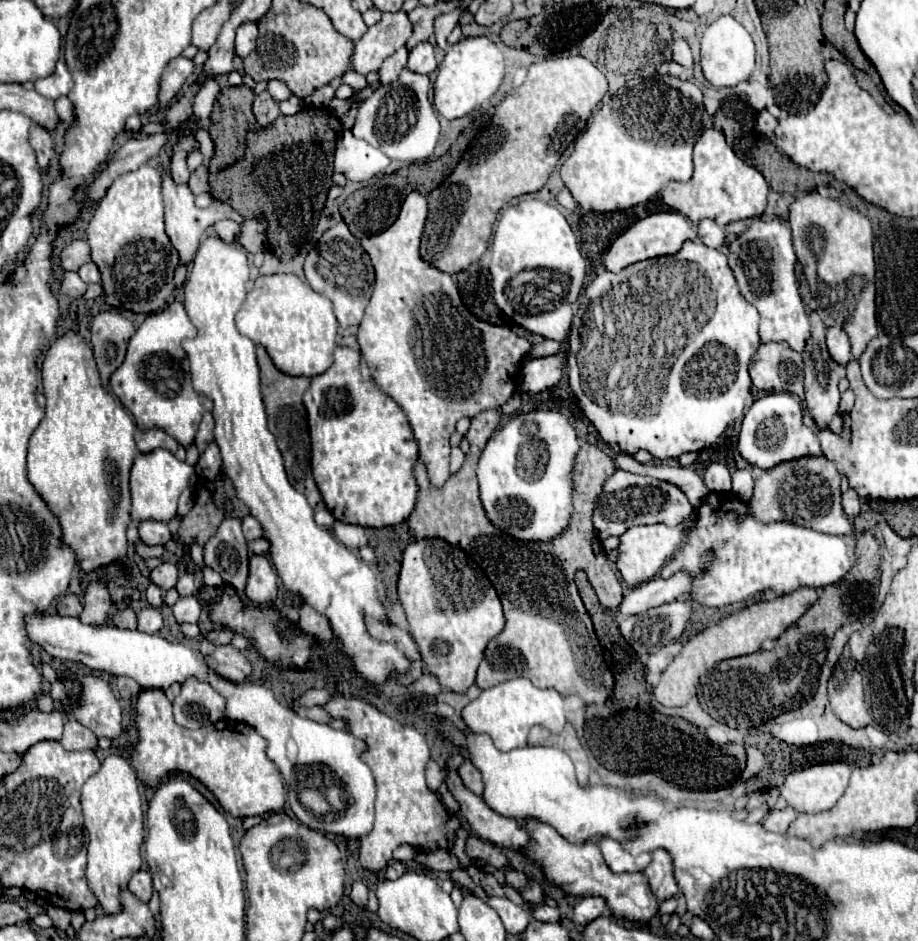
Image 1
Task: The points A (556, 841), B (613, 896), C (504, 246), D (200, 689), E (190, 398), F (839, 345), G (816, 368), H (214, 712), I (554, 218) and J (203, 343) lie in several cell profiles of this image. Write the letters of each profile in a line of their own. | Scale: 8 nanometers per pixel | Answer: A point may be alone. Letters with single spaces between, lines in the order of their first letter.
A B
C I
D H
E
F
G
J

